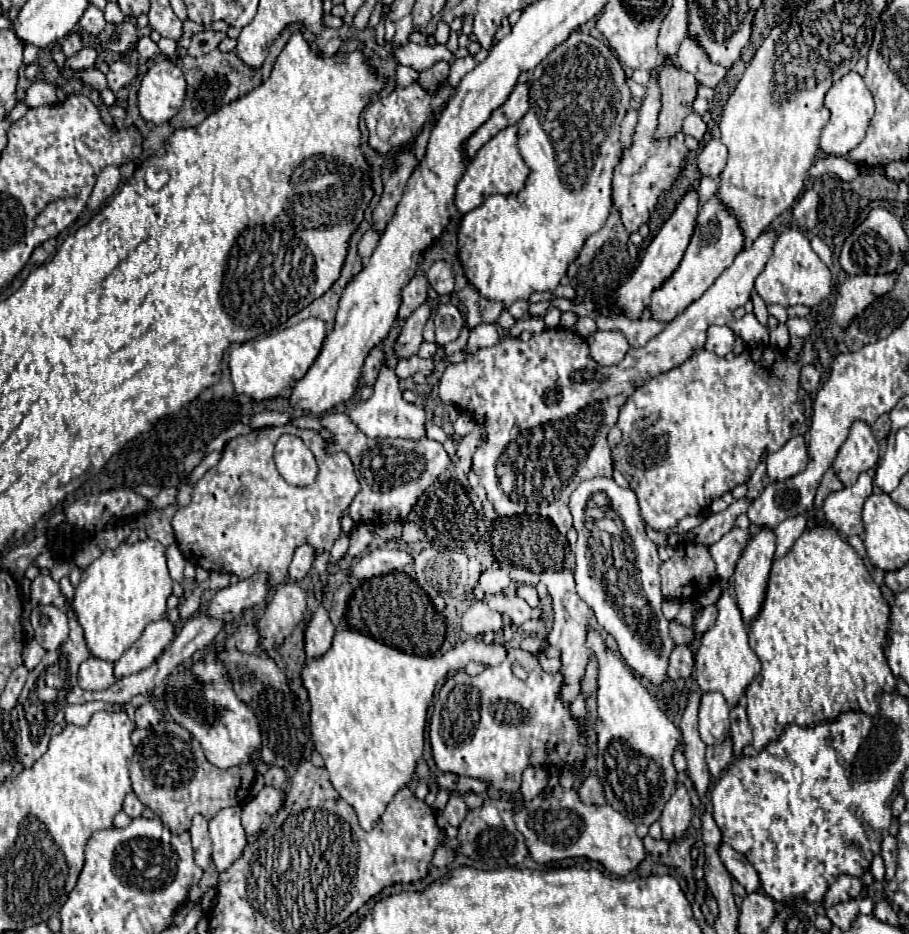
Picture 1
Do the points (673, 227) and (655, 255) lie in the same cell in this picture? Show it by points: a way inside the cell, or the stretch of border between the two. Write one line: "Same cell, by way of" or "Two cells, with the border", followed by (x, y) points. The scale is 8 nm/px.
Same cell, by way of (655, 250)

